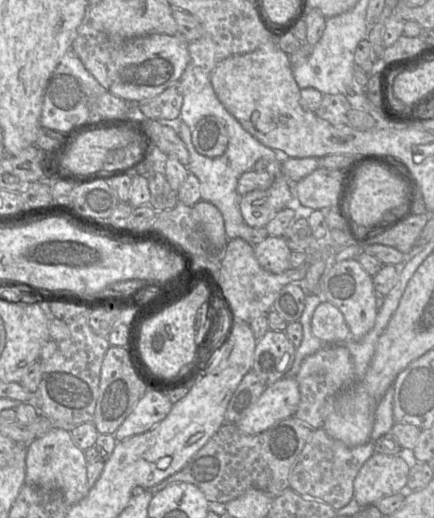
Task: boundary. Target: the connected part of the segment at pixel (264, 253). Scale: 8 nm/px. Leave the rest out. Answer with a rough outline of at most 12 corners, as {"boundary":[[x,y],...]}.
{"boundary":[[268,236],[254,246],[261,267],[274,274],[290,269],[283,237]]}

